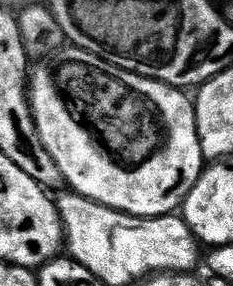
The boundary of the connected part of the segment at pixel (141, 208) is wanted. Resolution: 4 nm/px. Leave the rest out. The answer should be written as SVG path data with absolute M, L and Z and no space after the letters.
M66 44L63 50L47 56L43 62L35 61L28 71L28 97L30 108L34 113L36 128L44 148L48 148L48 156L56 160L56 168L60 168L62 182L73 193L82 194L102 206L118 210L122 214L131 214L137 218L159 218L161 214L175 213L185 202L188 192L196 184L196 180L204 169L204 159L200 148L200 136L196 128L196 112L191 95L183 92L177 86L165 86L163 82L157 82L154 78L145 78L139 74L133 74L122 70L110 62L105 62L99 54L93 54L87 50L81 50L73 44Z

